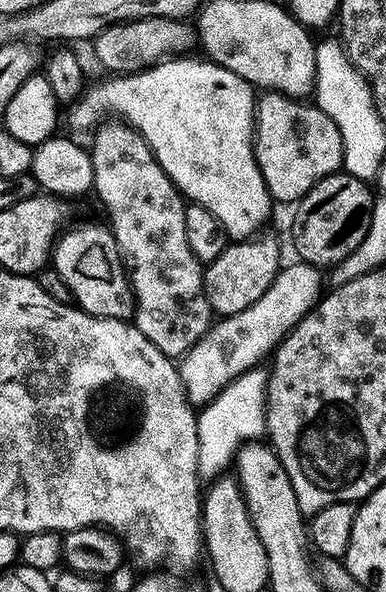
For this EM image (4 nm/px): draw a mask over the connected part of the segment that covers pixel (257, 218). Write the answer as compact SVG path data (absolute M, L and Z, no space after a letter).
M177 55L151 65L140 73L125 73L108 79L112 81L89 84L67 110L68 121L76 129L91 130L105 119L123 119L146 139L152 154L185 198L191 204L206 207L210 215L215 215L229 238L255 237L263 230L260 228L267 223L274 208L272 197L262 179L262 171L256 162L254 134L258 97L254 86L246 79L234 75L234 71L197 57Z

